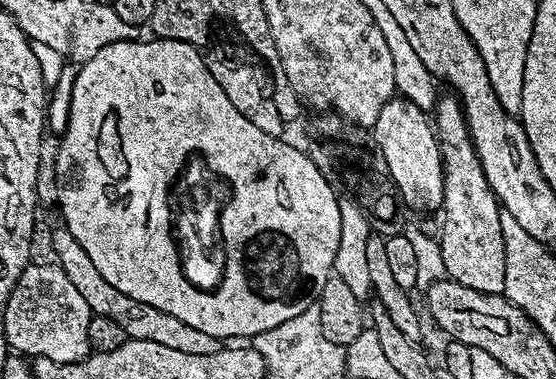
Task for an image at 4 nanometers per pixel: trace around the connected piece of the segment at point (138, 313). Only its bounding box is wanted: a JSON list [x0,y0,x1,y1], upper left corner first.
[52,224,222,356]

